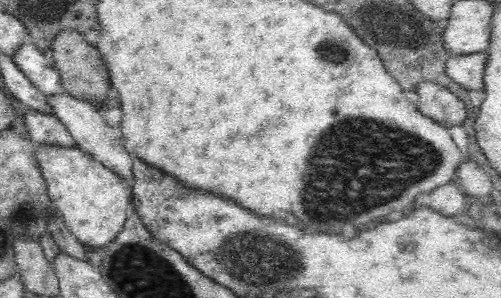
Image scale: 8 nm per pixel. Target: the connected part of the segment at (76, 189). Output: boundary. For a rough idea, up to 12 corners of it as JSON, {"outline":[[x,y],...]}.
{"outline":[[31,143],[71,236],[105,247],[132,183],[68,145]]}

